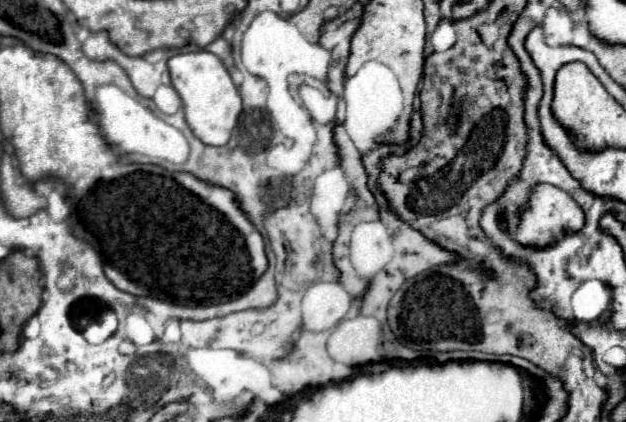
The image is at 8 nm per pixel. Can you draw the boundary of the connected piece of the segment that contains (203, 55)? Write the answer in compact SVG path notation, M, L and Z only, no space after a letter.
M209 51L181 53L169 59L169 73L171 85L183 101L185 121L191 127L193 135L205 145L227 145L241 115L241 95L223 61Z

